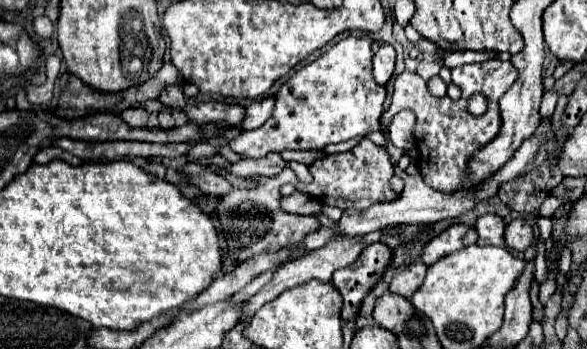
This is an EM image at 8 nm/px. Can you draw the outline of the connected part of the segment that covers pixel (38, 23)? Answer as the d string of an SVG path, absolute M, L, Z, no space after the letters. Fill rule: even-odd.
M38 17L34 21L35 35L40 39L50 39L54 33L54 26L47 17Z

